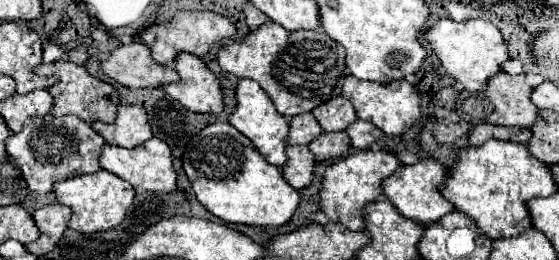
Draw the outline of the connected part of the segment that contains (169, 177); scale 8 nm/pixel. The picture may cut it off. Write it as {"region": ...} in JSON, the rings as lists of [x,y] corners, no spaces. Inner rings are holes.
{"region":[[[150,138],[148,142],[144,142],[132,150],[104,144],[102,154],[100,154],[100,168],[130,182],[134,190],[144,190],[144,192],[174,192],[176,190],[176,172],[172,168],[172,150],[168,148],[166,142],[162,142],[158,138]]]}

